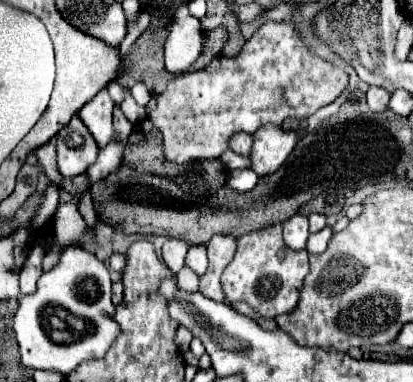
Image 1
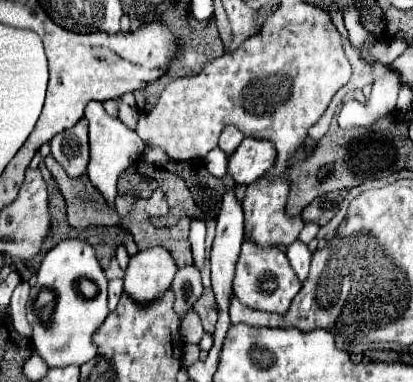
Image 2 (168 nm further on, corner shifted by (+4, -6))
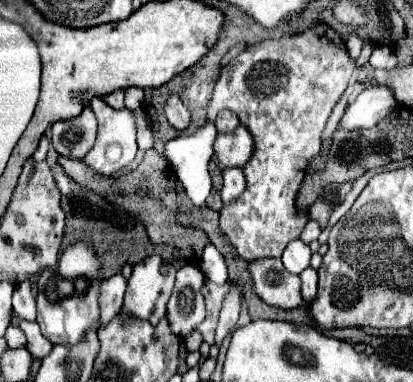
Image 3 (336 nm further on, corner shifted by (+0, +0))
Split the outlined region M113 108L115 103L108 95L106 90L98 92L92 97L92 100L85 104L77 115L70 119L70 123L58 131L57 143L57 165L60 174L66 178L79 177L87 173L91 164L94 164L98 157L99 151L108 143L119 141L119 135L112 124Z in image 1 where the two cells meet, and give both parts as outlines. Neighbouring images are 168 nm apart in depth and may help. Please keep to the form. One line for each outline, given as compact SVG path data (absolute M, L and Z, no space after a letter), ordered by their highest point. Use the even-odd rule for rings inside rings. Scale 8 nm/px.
M102 90L77 113L100 149L105 148L108 143L120 140L112 124L113 108L115 103L112 98L106 90Z
M74 115L70 123L58 131L56 138L58 138L55 146L60 174L71 178L87 173L101 149L79 115Z

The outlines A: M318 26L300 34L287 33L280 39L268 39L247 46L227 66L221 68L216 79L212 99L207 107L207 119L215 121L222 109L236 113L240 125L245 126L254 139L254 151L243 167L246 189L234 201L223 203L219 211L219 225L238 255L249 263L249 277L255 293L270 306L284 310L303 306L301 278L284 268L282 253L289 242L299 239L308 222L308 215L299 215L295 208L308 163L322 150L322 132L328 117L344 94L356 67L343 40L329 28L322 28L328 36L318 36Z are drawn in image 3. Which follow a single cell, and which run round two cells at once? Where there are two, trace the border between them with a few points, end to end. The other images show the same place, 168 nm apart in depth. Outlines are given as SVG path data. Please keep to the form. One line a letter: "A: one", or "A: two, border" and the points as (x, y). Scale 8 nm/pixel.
A: two, border (280, 259), (278, 257), (265, 257), (248, 262)

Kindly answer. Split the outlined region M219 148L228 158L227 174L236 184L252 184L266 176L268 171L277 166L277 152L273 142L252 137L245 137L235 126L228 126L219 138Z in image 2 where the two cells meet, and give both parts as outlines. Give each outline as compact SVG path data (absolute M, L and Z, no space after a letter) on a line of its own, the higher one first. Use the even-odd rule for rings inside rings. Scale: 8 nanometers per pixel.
M228 126L223 131L219 138L219 148L225 152L229 157L234 154L234 151L241 145L244 140L244 134L235 126Z
M244 137L238 149L228 158L227 174L236 184L252 184L277 166L276 160L273 142Z

